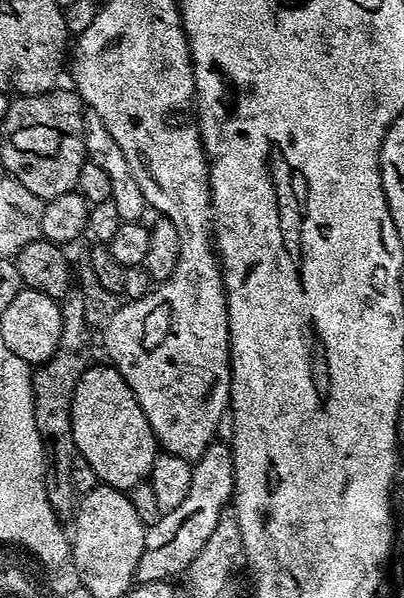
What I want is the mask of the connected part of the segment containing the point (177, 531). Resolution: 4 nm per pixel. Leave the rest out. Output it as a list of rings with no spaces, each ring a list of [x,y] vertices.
[[[211,444],[201,457],[192,462],[192,467],[191,491],[187,491],[187,499],[183,499],[175,511],[160,514],[156,518],[158,521],[145,530],[145,546],[143,555],[139,555],[137,568],[138,582],[169,581],[177,576],[180,578],[210,538],[215,525],[230,508],[235,479],[232,448],[228,444]]]

